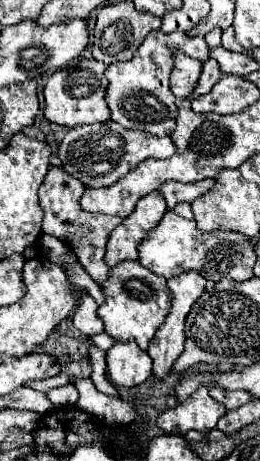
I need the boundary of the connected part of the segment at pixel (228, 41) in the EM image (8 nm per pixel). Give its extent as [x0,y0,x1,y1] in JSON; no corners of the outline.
[221,26,243,52]

